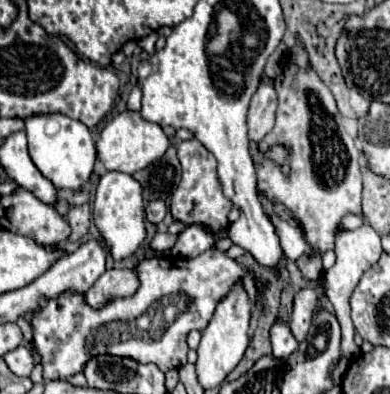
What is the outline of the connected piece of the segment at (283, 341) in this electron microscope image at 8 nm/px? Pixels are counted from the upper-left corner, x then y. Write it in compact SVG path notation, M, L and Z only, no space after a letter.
M275 323L271 327L271 345L273 345L273 357L275 359L287 359L297 351L297 341L293 339L289 327L285 323Z

